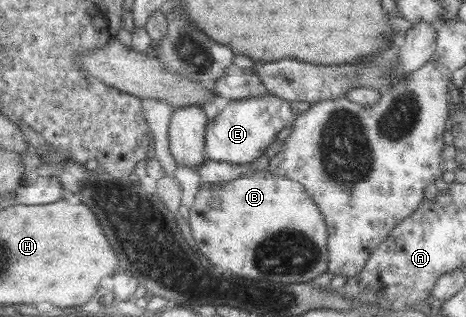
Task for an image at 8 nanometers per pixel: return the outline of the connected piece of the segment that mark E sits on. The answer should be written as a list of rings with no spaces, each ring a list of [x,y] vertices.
[[[273,93],[234,100],[210,121],[206,144],[208,158],[240,165],[257,162],[276,142],[280,130],[294,126],[298,116],[290,107],[289,100]]]

